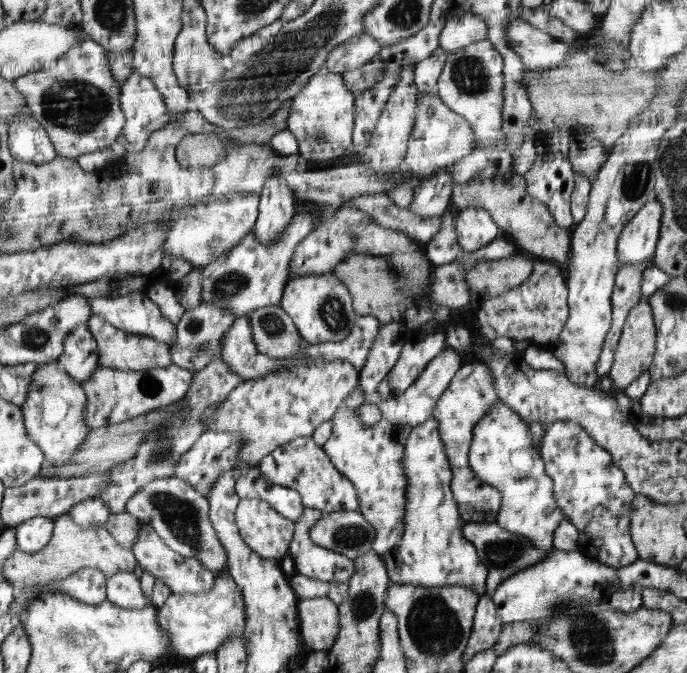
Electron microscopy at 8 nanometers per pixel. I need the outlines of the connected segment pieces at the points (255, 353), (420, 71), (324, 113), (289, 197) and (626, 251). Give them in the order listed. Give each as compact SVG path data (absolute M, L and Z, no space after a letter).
M250 315L235 318L222 341L223 349L220 358L227 362L228 366L236 371L244 381L268 376L271 372L282 370L293 362L288 358L272 358L257 349Z
M440 46L436 47L428 59L417 62L413 73L416 77L416 85L420 93L432 93L436 95L439 89L438 79L443 71L449 54Z
M319 70L291 100L287 130L296 138L298 155L307 162L337 159L350 152L354 127L354 96L341 73Z
M273 176L259 193L260 214L257 216L254 232L263 243L274 243L281 238L281 232L292 223L296 214L297 199L282 177Z
M654 198L647 203L621 232L617 244L620 267L634 265L654 256L660 238L664 205Z

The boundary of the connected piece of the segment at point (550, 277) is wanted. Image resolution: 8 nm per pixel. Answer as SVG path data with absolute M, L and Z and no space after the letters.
M543 260L522 284L474 309L476 326L471 328L472 333L483 342L492 342L500 336L506 336L513 341L527 340L530 344L549 348L560 338L569 320L566 294L569 294L569 288L566 288L562 270L552 266L552 262Z

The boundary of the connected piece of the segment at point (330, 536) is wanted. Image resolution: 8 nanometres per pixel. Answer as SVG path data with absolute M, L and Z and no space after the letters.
M342 510L325 514L311 528L310 536L316 544L355 559L372 550L376 529L359 510Z

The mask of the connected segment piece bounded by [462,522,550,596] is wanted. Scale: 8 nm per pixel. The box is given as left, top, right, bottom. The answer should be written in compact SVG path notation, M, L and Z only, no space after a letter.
M465 523L462 532L469 541L477 547L478 556L489 567L488 592L486 594L493 596L496 588L500 586L510 576L544 560L549 551L536 548L530 539L524 535L510 532L509 529L502 528L498 523Z

